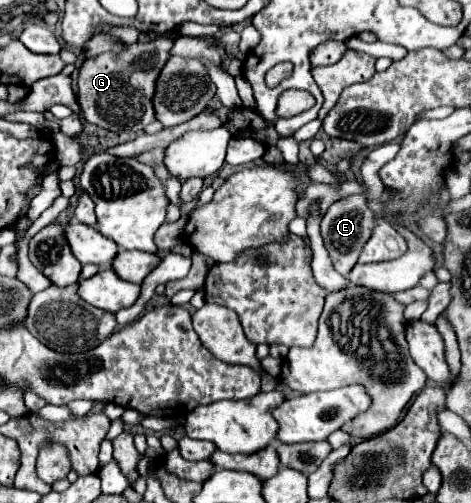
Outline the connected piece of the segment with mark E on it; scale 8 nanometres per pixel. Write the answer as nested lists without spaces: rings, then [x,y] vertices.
[[[358,194],[358,196],[348,196],[344,200],[338,200],[334,202],[324,218],[322,218],[322,238],[324,238],[324,244],[330,252],[330,258],[334,262],[334,268],[346,276],[352,266],[356,266],[358,262],[358,256],[364,248],[364,244],[368,242],[370,234],[372,234],[372,228],[374,228],[374,214],[372,210],[366,206],[366,200],[364,200],[364,194]]]

